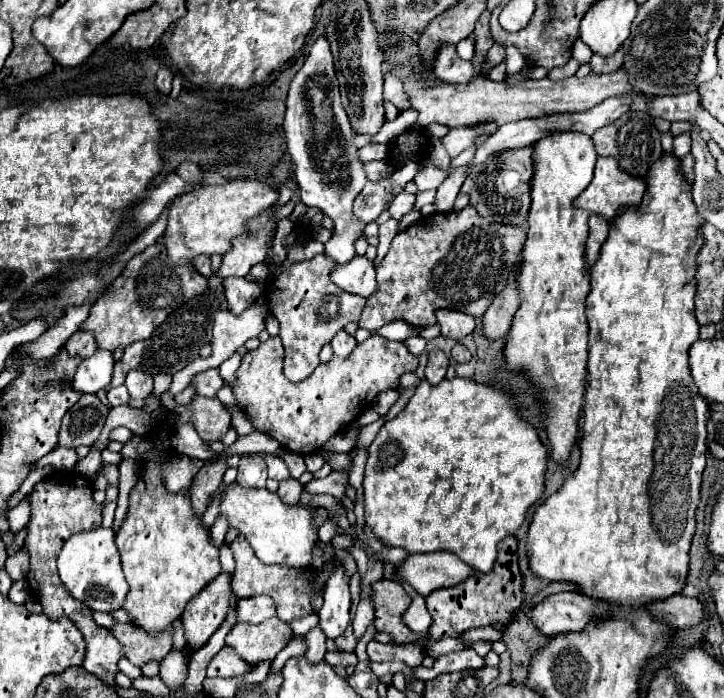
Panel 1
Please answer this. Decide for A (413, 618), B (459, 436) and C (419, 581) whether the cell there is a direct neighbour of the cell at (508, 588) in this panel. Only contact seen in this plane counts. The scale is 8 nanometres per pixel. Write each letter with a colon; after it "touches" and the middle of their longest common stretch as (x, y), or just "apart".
A: touches (429, 614)
B: touches (496, 556)
C: touches (453, 585)

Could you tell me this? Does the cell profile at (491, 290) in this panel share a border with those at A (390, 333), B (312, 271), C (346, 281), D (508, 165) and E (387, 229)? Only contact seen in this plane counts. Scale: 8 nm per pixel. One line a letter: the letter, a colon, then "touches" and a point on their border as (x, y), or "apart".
A: touches (403, 320)
B: touches (362, 310)
C: touches (376, 283)
D: touches (491, 221)
E: touches (387, 249)

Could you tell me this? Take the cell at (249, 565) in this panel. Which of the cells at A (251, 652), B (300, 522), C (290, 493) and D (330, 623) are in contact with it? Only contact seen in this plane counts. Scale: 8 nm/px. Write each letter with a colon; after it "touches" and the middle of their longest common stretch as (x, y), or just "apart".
A: touches (281, 619)
B: touches (267, 563)
C: apart
D: touches (330, 576)

